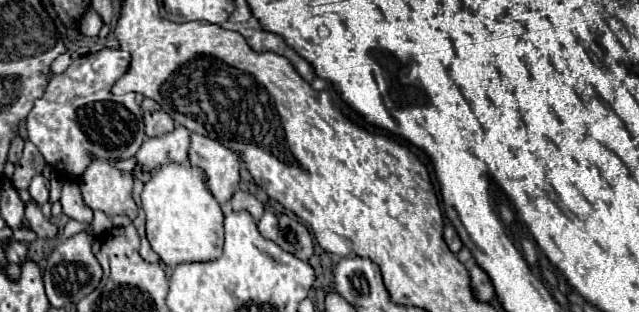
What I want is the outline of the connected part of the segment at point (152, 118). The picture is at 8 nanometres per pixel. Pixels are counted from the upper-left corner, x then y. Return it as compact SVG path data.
M158 110L158 112L146 112L144 114L144 124L146 124L146 136L160 136L160 134L166 134L166 132L172 132L174 126L172 126L172 118Z

